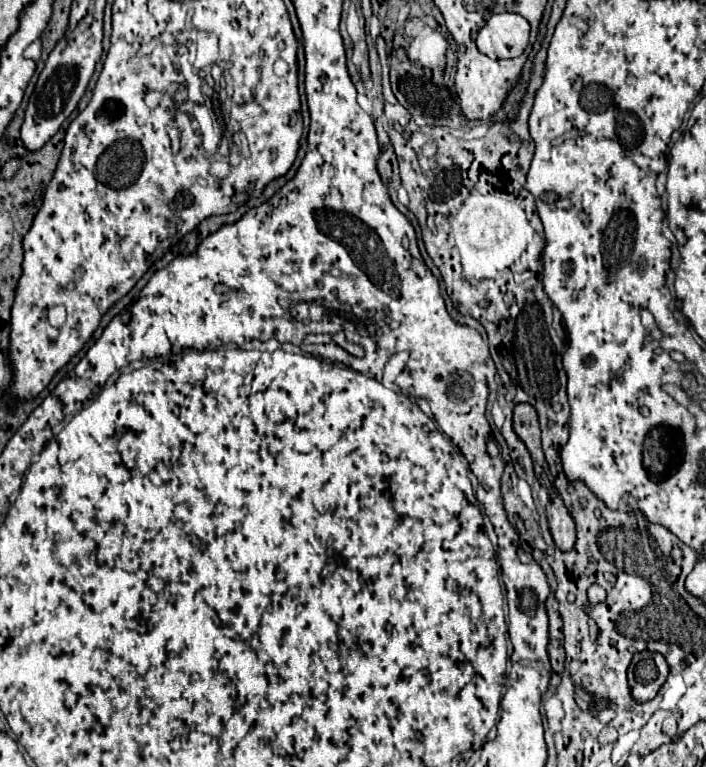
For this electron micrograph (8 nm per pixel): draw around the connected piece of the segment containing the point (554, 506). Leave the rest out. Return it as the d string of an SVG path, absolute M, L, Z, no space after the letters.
M559 496L549 498L547 520L549 520L549 530L557 548L563 552L569 552L575 546L575 524Z

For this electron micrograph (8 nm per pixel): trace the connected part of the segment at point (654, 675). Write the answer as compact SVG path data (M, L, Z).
M639 652L627 670L631 696L635 702L649 702L669 676L669 666L659 652Z

